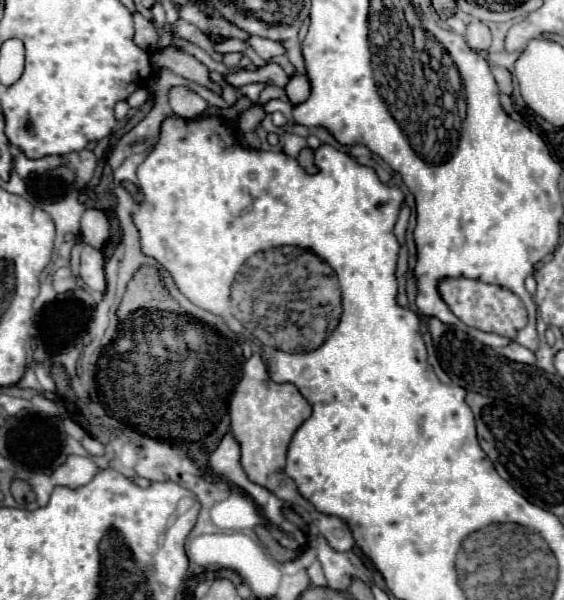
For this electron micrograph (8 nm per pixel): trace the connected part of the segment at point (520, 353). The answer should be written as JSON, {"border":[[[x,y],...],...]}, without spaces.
{"border":[[[512,343],[508,347],[502,349],[502,355],[506,355],[510,361],[518,361],[518,363],[534,363],[534,353],[526,351],[526,347]]]}

